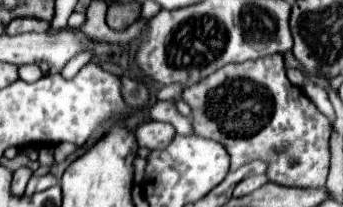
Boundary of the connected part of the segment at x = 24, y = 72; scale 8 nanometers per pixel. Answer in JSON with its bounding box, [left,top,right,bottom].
[19,65,41,81]

